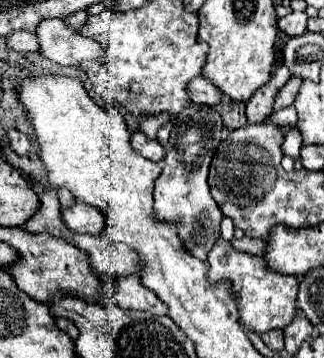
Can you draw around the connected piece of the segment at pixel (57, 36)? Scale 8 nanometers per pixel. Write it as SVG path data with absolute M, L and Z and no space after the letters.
M63 19L41 21L35 33L41 43L39 51L61 65L81 65L103 57L103 45L77 33Z

